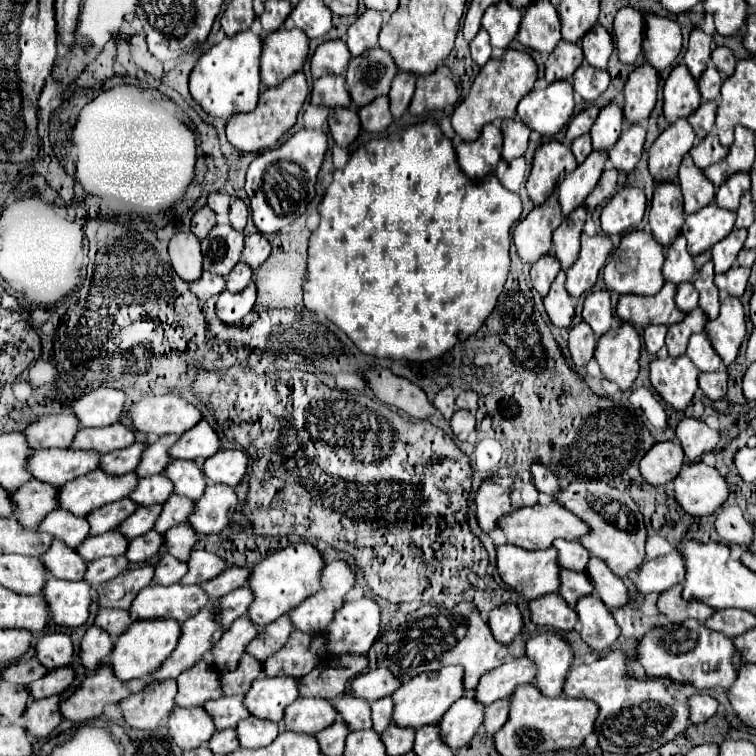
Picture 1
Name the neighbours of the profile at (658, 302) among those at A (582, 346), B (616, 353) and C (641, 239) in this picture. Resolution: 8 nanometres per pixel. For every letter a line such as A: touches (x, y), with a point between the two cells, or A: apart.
A: apart
B: touches (630, 323)
C: touches (644, 295)

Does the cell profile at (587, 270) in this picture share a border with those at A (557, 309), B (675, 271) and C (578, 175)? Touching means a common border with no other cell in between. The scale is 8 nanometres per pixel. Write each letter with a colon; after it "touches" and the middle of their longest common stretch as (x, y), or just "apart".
A: touches (565, 286)
B: apart
C: apart

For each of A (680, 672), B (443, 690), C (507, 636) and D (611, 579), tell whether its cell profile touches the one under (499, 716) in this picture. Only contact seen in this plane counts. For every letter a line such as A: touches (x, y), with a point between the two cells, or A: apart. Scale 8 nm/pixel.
A: apart
B: apart
C: apart
D: apart

